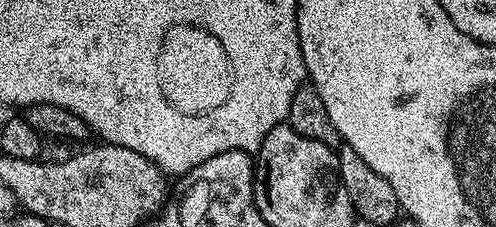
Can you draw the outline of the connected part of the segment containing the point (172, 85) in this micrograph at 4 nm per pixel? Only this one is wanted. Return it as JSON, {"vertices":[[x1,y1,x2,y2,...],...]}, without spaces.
{"vertices":[[173,20,173,24,165,24,161,40,157,40,153,76,157,76,161,100,177,116,185,116,185,120,209,120,209,116,217,116,233,100,233,88,237,88,237,64,233,64,225,40,209,24,197,24,197,20]]}

